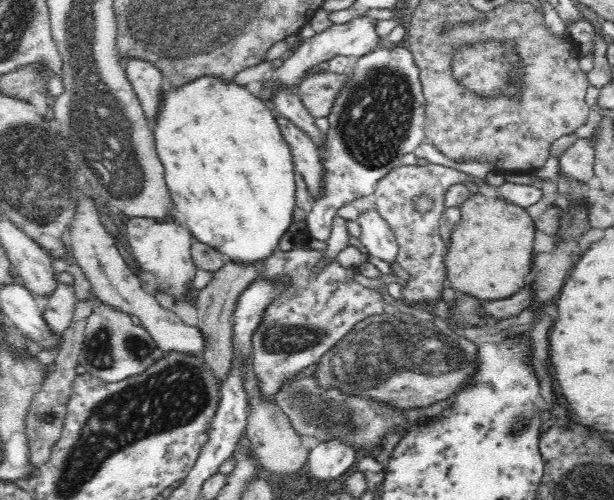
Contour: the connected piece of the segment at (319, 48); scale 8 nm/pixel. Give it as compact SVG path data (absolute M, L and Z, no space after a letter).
M365 17L365 19L355 19L351 23L335 24L329 27L327 31L313 35L310 39L306 39L292 55L285 59L284 63L273 71L257 86L259 97L262 97L263 102L272 101L272 99L281 90L291 90L298 88L308 72L317 70L319 64L326 61L331 61L337 55L343 55L354 59L355 57L365 56L366 53L378 47L380 38L375 33L375 23Z

